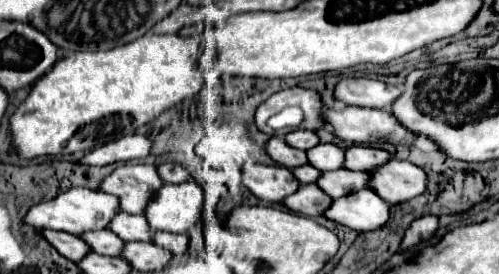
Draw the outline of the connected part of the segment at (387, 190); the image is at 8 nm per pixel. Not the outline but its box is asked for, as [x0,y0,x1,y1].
[371,159,427,205]

